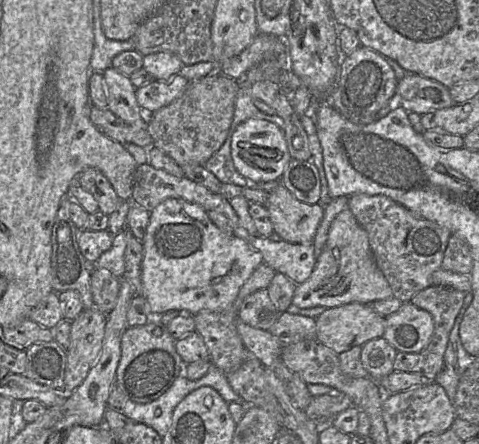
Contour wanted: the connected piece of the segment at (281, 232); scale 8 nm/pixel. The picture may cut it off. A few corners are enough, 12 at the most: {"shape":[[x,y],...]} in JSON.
{"shape":[[281,183],[264,206],[284,241],[313,243],[323,205],[299,201]]}

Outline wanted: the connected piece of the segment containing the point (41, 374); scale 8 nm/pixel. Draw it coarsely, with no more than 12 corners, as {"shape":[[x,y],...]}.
{"shape":[[34,343],[25,376],[65,390],[66,350]]}

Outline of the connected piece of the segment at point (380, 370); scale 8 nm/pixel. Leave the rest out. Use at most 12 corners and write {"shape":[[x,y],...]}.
{"shape":[[384,338],[362,346],[361,361],[374,380],[389,375],[397,350]]}

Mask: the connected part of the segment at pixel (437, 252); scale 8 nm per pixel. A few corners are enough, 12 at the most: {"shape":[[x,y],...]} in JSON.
{"shape":[[384,195],[347,207],[393,297],[433,286],[451,232]]}

